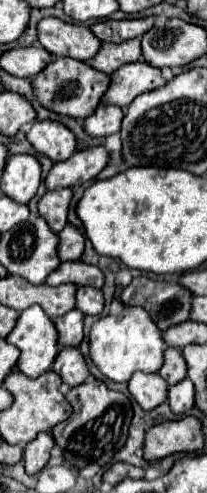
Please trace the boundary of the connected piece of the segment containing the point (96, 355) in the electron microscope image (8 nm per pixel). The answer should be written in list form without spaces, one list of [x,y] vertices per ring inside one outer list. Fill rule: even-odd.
[[[126,306],[120,322],[116,316],[108,314],[90,330],[90,358],[100,372],[114,382],[128,382],[136,370],[158,372],[164,364],[164,350],[166,342],[162,330],[152,322],[150,314],[142,306]]]

